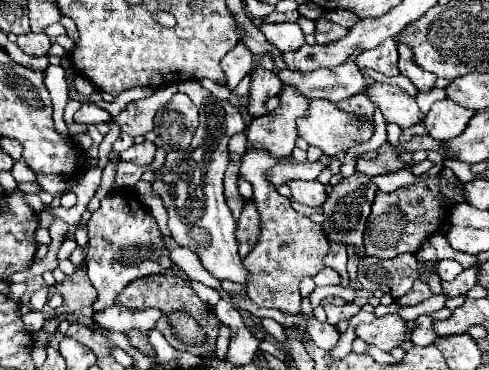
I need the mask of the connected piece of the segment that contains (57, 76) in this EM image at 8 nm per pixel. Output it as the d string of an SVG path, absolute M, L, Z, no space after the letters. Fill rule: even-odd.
M48 66L46 68L46 88L52 96L52 104L54 104L54 124L56 124L56 130L62 132L64 136L68 136L68 128L66 128L66 122L64 122L64 108L66 108L66 102L68 102L68 86L66 86L66 80L64 80L64 68L62 66Z

